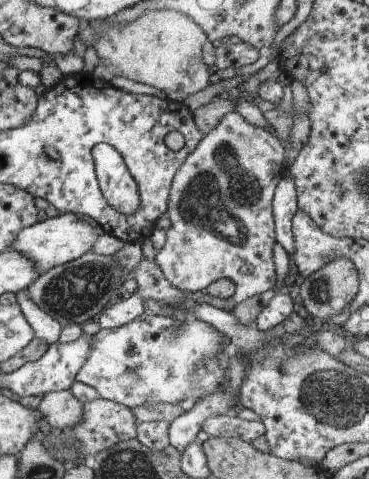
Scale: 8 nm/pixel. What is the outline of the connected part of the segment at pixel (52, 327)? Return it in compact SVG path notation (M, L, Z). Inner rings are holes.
M25 290L18 291L16 295L20 310L35 332L35 336L45 340L48 344L58 341L59 334L64 327L48 316L35 302L32 302L29 296L26 296Z

